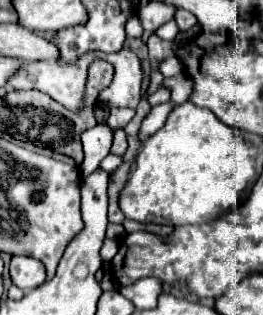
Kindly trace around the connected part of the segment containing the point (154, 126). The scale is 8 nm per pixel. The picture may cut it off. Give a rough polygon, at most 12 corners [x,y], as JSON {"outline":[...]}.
{"outline":[[172,101],[152,107],[140,128],[143,142],[165,124],[177,106]]}

